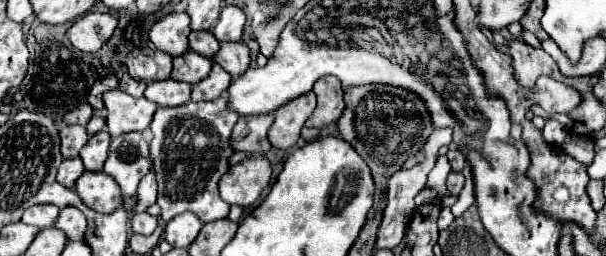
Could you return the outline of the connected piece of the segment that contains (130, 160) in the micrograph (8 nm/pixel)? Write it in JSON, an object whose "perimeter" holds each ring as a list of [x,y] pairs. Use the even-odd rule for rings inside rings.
{"perimeter":[[[126,132],[112,138],[104,172],[116,178],[124,196],[134,196],[138,182],[148,174],[148,142],[140,132]]]}

